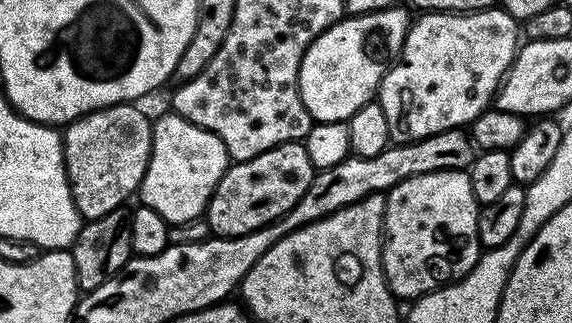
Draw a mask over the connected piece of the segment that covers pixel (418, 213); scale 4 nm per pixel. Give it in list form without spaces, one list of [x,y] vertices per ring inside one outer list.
[[[468,171],[423,173],[388,190],[381,267],[394,297],[416,301],[447,284],[456,284],[476,266],[483,255],[478,211]]]

